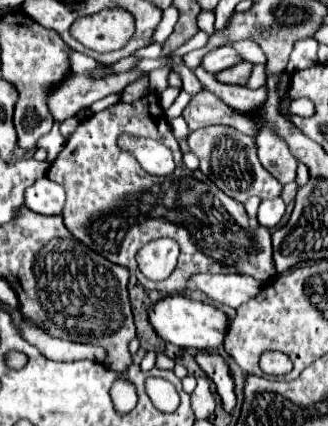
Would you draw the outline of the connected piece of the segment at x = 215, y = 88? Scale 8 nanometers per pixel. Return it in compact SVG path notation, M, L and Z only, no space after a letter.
M201 67L195 69L195 75L201 81L203 89L217 95L221 101L225 101L229 107L233 107L233 111L241 115L257 115L267 101L267 85L259 89L249 89L245 85L225 85L219 83L213 73L207 73Z

